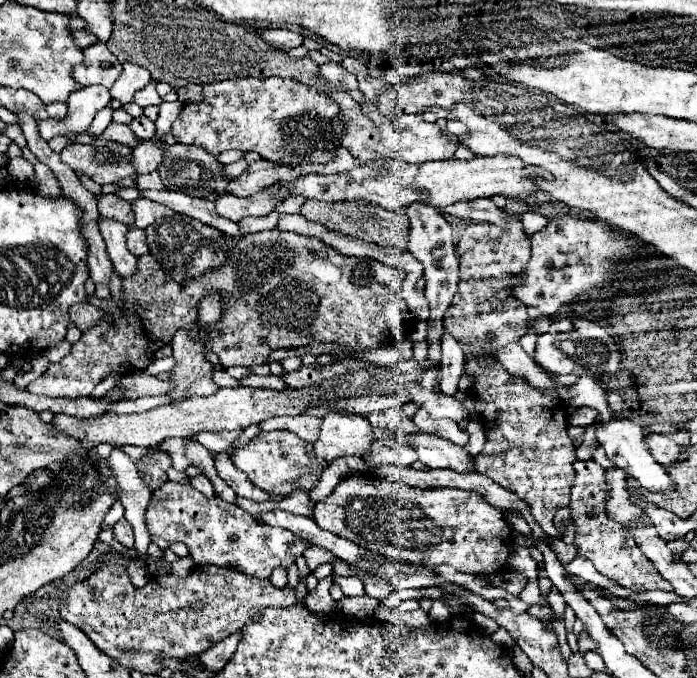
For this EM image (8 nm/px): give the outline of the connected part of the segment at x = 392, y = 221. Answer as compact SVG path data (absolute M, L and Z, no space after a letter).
M306 200L300 208L300 214L310 220L326 226L328 230L334 230L338 234L346 234L350 238L360 238L364 242L372 242L384 248L400 246L404 248L408 244L410 236L410 222L406 212L394 212L386 208L378 208L374 204L368 204L366 200L352 200L352 202L322 202L322 200Z

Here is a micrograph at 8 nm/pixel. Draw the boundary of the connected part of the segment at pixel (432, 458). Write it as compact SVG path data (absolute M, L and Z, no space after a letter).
M416 432L404 438L418 454L418 460L426 464L428 468L450 468L456 472L474 470L470 454L464 448L458 448L456 444L450 444L448 440L442 440L440 436Z

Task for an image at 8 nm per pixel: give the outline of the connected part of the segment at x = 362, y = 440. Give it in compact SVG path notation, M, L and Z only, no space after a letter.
M328 412L322 418L320 436L314 442L314 458L332 462L342 456L364 458L372 448L370 422L348 412Z

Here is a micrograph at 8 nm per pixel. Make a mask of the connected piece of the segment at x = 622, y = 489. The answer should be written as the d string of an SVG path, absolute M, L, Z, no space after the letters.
M618 468L618 470L608 470L606 478L610 480L610 506L608 506L608 514L622 522L622 524L634 524L638 520L640 514L644 514L644 510L640 510L638 506L634 506L628 500L628 490L626 490L626 474Z

